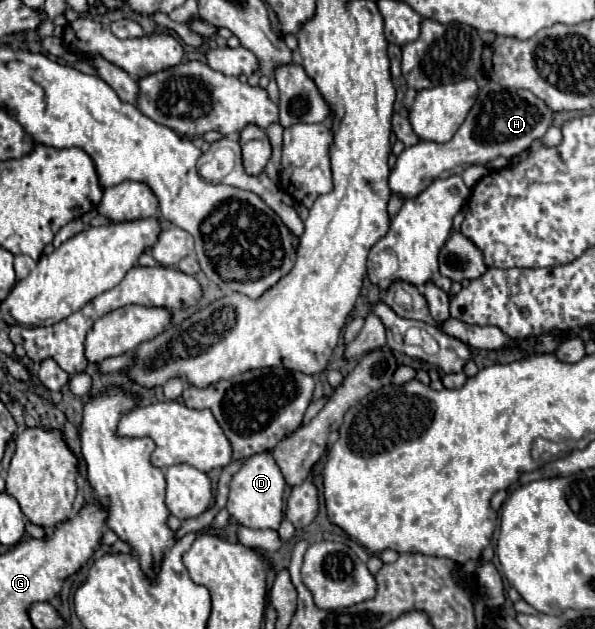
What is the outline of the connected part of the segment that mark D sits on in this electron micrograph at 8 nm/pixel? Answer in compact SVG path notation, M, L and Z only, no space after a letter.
M259 453L245 461L245 465L233 475L231 491L227 499L227 511L235 517L243 527L249 529L279 529L283 519L283 487L285 479L279 471L271 453Z

